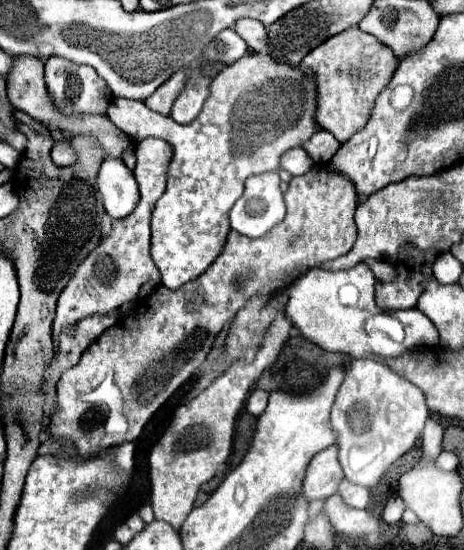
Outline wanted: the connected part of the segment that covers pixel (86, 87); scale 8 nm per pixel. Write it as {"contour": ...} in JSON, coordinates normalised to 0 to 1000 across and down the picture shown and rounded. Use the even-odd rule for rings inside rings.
{"contour":[[[136,104],[101,107],[97,151],[106,158],[106,173],[114,187],[123,187],[123,198],[140,202],[140,209],[226,209],[235,195],[235,180],[244,180],[231,151],[205,133],[200,122],[166,118]]]}

